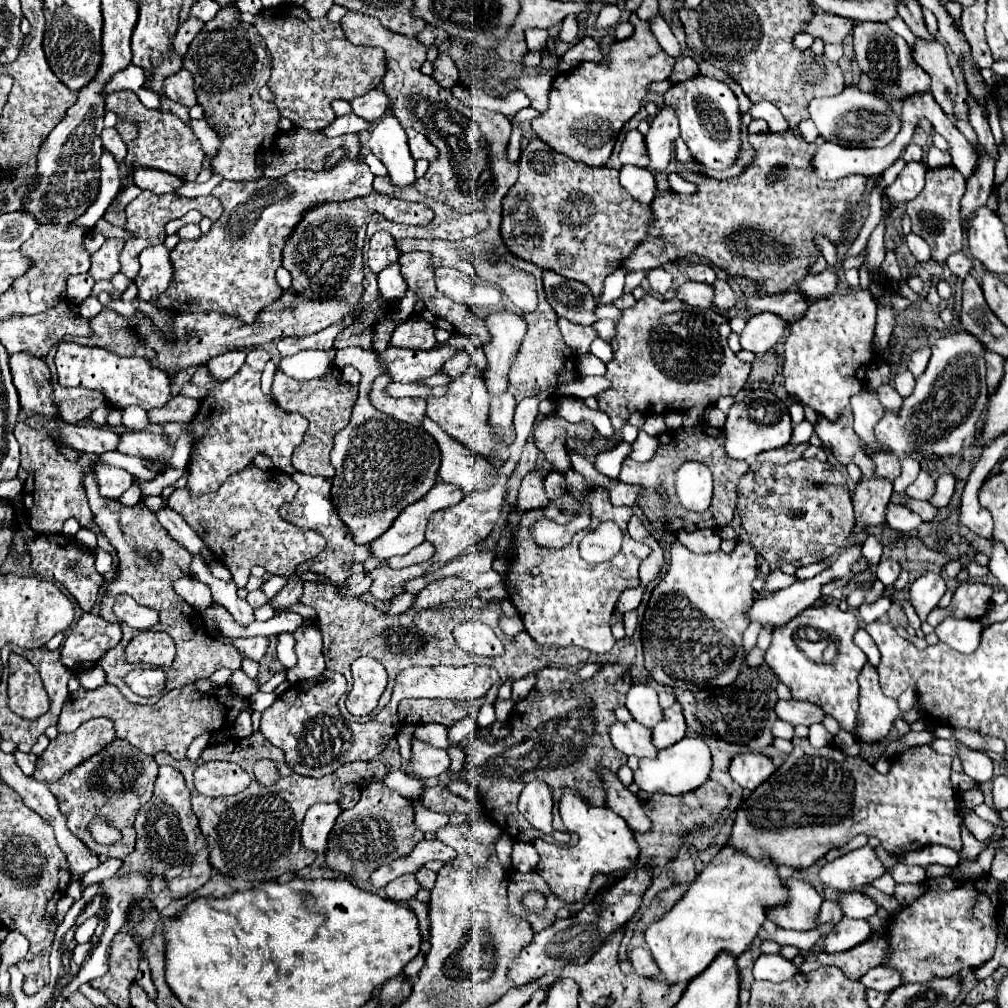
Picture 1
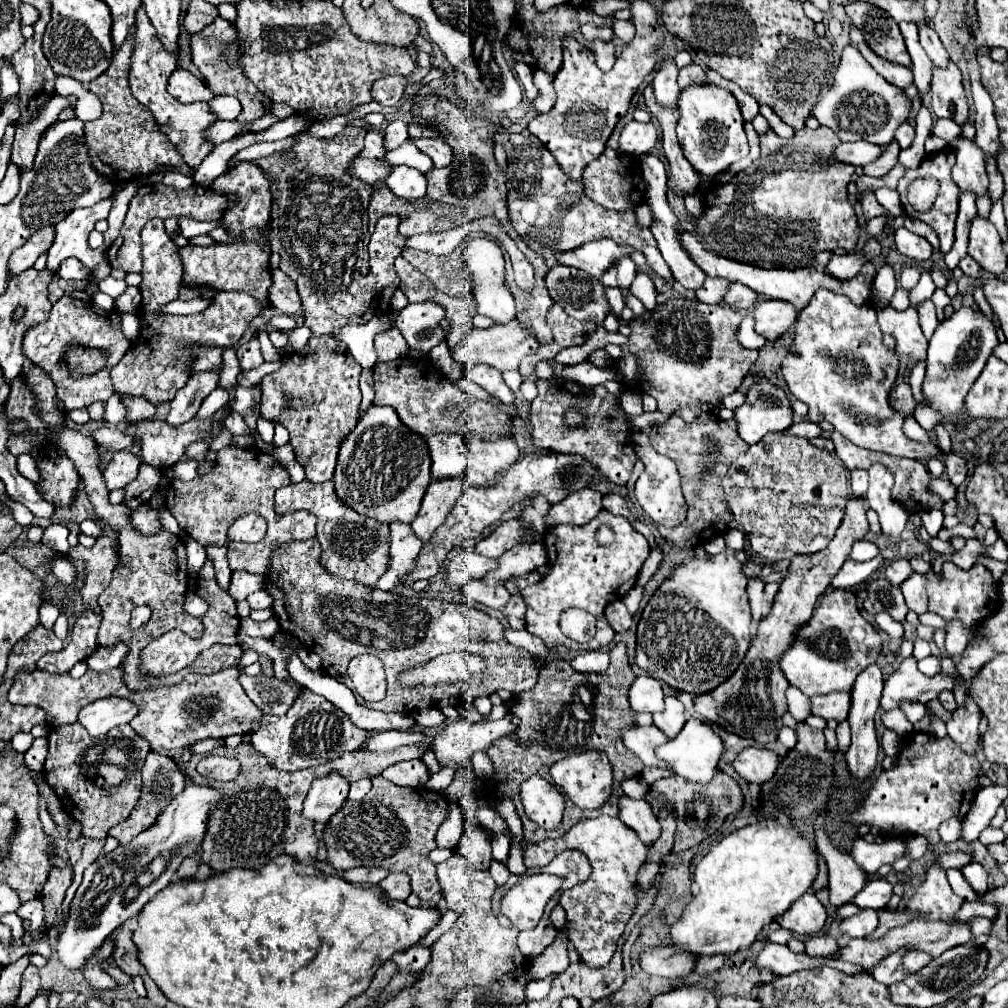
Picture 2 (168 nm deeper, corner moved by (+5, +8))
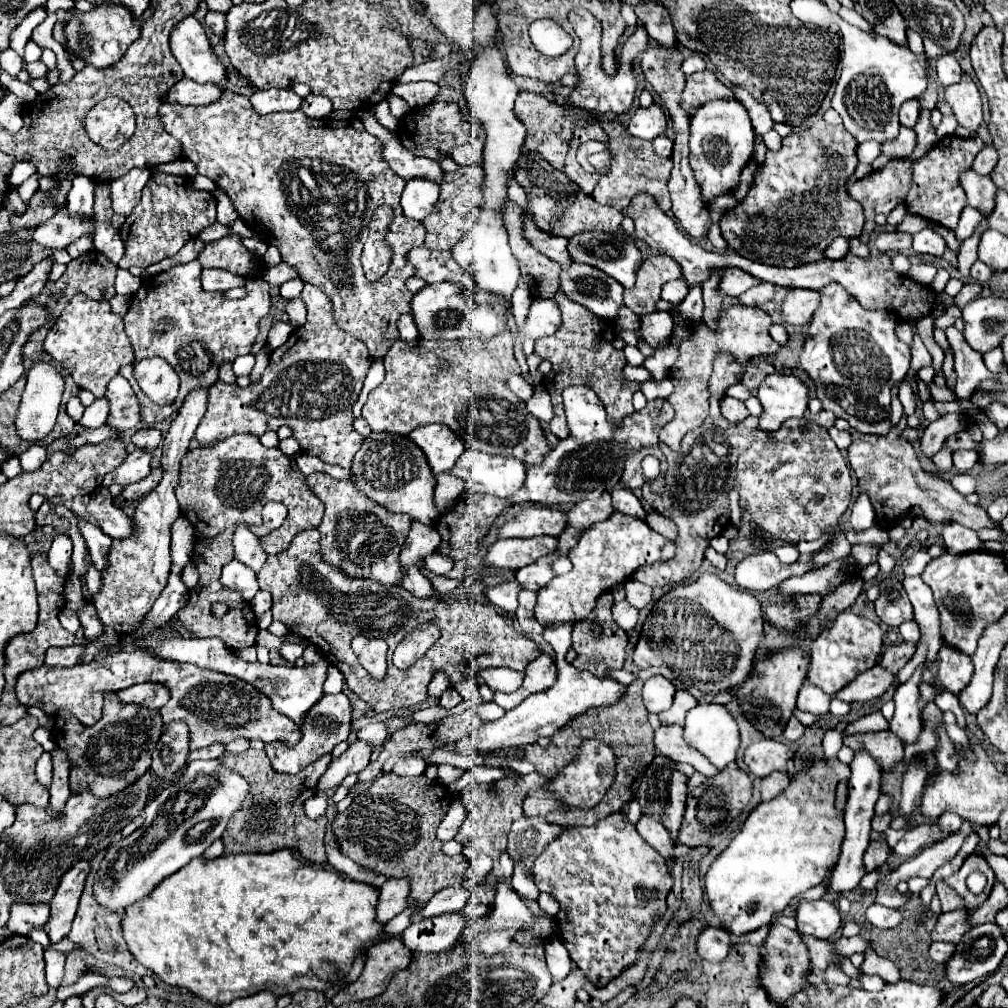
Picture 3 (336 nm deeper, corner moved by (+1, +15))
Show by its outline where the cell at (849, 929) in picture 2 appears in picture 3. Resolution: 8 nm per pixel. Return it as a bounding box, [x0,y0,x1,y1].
[866,903,902,929]

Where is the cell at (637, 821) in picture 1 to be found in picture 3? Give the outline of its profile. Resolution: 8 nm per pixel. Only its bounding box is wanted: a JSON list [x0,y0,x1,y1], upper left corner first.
[636,817,674,859]

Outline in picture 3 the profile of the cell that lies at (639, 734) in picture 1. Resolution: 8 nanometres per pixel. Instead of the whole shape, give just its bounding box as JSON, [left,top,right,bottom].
[654,725,720,777]

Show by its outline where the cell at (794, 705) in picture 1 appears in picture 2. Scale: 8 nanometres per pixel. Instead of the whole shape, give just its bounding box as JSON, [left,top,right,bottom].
[810,694,850,722]

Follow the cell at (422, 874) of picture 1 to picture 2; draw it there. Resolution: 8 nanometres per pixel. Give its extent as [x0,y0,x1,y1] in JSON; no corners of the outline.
[322,776,448,900]

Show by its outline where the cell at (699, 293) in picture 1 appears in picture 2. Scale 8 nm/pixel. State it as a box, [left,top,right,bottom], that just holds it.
[694,278,728,304]

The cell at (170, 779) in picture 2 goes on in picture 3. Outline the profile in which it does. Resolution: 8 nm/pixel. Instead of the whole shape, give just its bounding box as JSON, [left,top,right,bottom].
[152,721,188,777]

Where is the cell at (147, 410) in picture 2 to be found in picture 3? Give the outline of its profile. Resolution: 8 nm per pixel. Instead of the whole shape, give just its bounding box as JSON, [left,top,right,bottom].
[104,375,140,429]

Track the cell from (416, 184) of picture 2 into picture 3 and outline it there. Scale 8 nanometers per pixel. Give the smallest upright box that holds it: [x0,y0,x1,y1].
[400,179,440,223]

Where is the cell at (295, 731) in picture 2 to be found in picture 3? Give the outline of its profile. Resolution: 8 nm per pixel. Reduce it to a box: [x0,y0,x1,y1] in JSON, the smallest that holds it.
[264,693,352,773]

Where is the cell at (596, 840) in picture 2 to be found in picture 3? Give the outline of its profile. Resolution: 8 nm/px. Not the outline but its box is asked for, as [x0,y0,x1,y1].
[534,813,674,987]

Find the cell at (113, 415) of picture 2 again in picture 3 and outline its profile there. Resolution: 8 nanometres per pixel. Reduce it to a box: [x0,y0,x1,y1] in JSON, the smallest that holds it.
[80,399,108,429]

